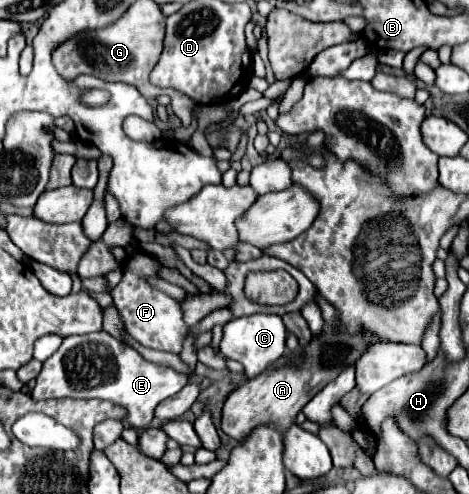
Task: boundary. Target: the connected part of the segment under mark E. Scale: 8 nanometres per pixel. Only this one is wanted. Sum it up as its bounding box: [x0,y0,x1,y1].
[31,336,189,428]

